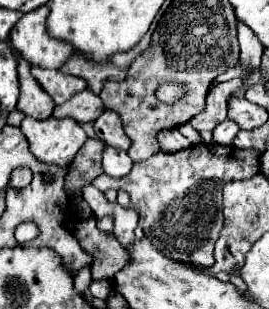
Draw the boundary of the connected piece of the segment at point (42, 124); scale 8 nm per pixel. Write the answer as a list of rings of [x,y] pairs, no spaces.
[[[25,117],[19,125],[29,141],[29,151],[33,157],[47,165],[67,167],[77,151],[87,141],[85,131],[73,119],[31,119]]]

